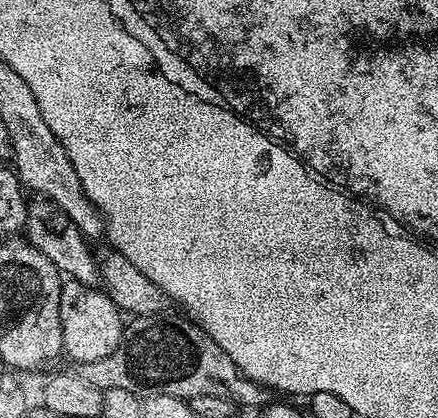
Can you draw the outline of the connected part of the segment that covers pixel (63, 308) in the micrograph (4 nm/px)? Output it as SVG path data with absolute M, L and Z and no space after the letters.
M67 279L60 290L60 330L62 331L62 351L74 359L75 365L88 362L100 362L100 358L108 358L112 350L123 347L124 316L105 290L98 286L84 286L80 282Z

